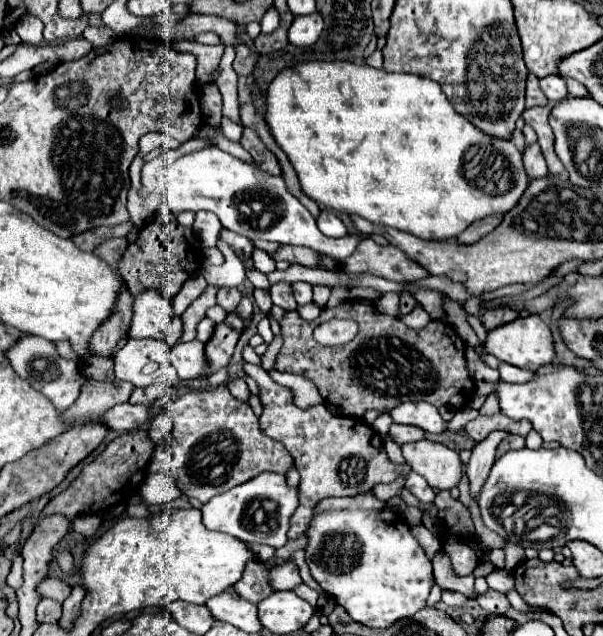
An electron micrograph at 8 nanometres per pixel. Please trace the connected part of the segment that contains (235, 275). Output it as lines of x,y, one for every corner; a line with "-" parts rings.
220,250
220,252
226,258
224,266
204,268
204,272
202,272
208,286
240,286
246,280
244,266
240,264
240,260
236,258
236,254
232,250

